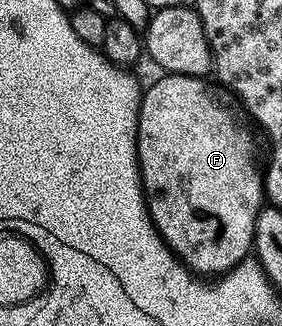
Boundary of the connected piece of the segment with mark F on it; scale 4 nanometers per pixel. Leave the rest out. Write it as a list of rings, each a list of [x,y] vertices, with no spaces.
[[[165,73],[160,77],[162,79],[157,79],[150,87],[144,88],[137,118],[137,164],[141,170],[141,188],[145,190],[145,203],[149,206],[151,221],[157,226],[157,232],[163,237],[163,241],[193,274],[202,277],[220,277],[235,265],[242,263],[244,259],[250,258],[253,250],[255,221],[266,202],[263,167],[262,164],[257,164],[257,143],[249,132],[250,124],[243,118],[242,112],[212,82],[205,83],[209,81],[195,75]]]

